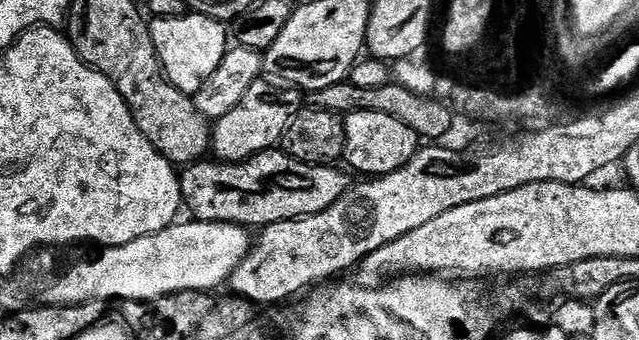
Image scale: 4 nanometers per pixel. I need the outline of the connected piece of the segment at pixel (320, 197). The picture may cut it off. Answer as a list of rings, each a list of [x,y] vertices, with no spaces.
[[[281,148],[265,150],[243,162],[219,162],[217,160],[199,160],[190,163],[181,171],[182,201],[185,209],[191,210],[199,222],[231,222],[247,228],[271,226],[284,220],[312,216],[324,212],[340,196],[350,189],[352,182],[330,164],[311,164],[288,156]]]

